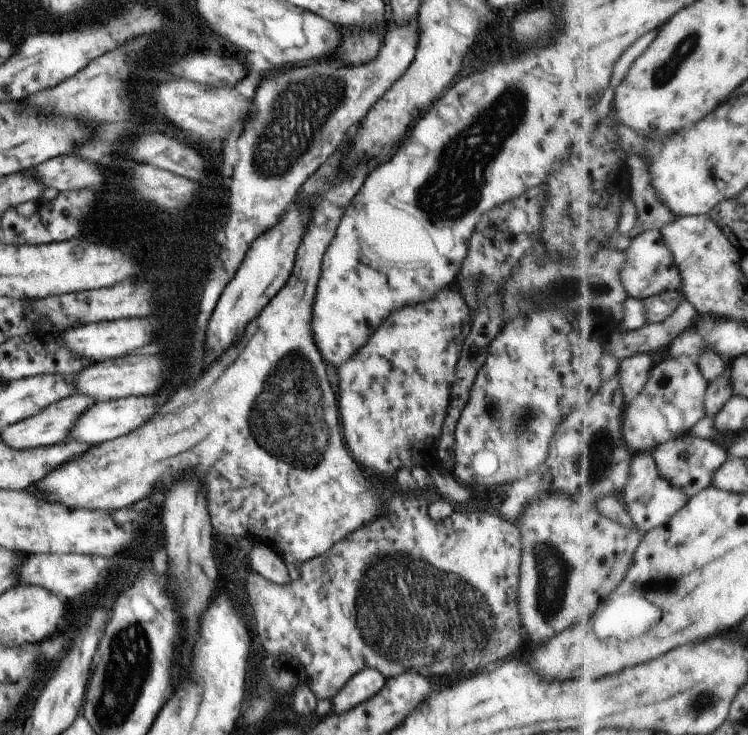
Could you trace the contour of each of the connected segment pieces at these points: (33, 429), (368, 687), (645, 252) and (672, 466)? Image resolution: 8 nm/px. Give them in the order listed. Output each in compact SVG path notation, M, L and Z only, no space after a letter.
M69 395L67 398L51 403L47 408L40 410L29 418L13 423L11 426L6 426L5 430L1 432L2 443L9 448L29 450L63 441L70 433L70 428L75 424L78 416L91 408L96 402L97 400L87 395Z
M361 669L343 685L343 688L339 690L339 694L334 694L331 698L333 712L347 712L355 704L358 705L359 702L371 698L383 686L385 679L375 669Z
M647 229L630 241L625 250L628 259L622 270L622 281L631 297L646 299L681 290L683 277L661 231Z
M691 433L659 445L653 453L661 478L680 488L689 498L711 487L715 473L730 457L725 447L711 439L696 438Z

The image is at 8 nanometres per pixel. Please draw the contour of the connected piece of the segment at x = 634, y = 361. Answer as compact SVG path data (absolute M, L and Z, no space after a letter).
M637 355L622 360L618 375L627 404L631 404L643 392L653 370L653 360L649 355Z

